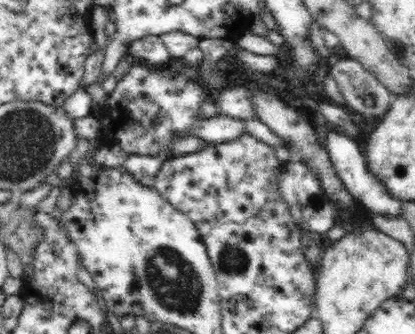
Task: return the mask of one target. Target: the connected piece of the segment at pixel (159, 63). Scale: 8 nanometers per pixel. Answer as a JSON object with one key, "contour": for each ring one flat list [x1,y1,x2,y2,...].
{"contour":[[148,35,132,41,128,47,127,57,130,61,147,63,156,69,165,69,175,60,167,51,160,36]]}

